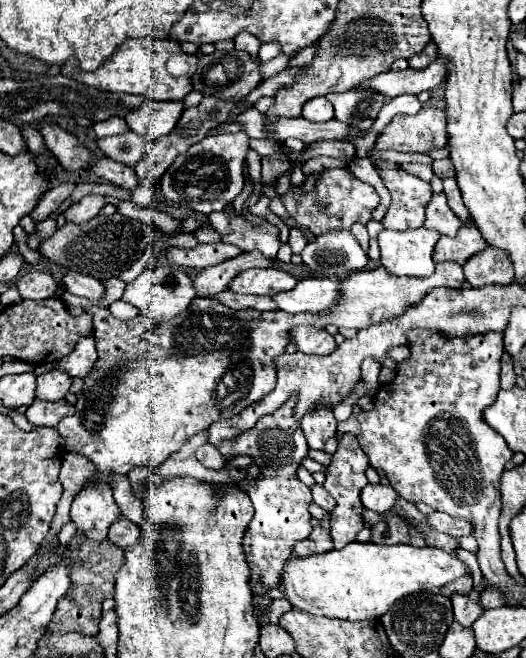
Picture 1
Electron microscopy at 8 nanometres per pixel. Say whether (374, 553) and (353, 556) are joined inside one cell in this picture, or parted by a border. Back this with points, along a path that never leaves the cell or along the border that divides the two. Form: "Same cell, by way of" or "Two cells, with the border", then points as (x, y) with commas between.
Same cell, by way of (364, 557)

